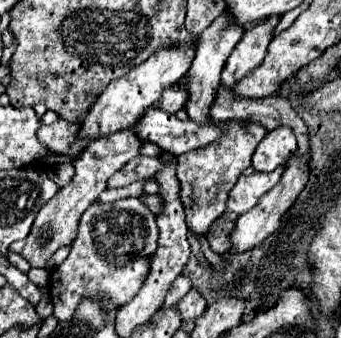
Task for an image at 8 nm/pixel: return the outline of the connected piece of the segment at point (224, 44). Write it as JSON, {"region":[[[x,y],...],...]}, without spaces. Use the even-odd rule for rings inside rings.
{"region":[[[221,19],[213,21],[213,25],[209,25],[197,39],[197,51],[195,51],[195,59],[193,65],[189,69],[189,81],[193,81],[193,95],[187,101],[185,109],[189,113],[189,119],[193,121],[207,121],[209,119],[209,101],[213,101],[213,93],[217,91],[217,85],[221,85],[219,75],[221,69],[227,61],[227,57],[231,55],[231,51],[235,49],[235,45],[241,41],[245,29],[229,29],[229,33],[221,33]]]}

